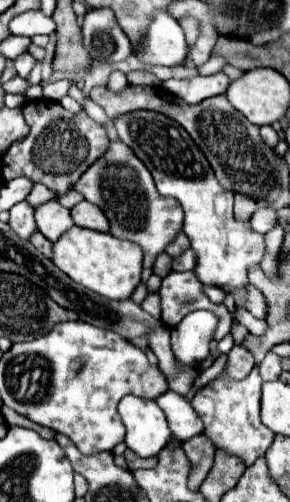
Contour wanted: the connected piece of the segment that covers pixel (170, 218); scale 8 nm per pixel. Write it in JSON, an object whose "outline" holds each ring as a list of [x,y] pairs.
{"outline":[[[112,142],[108,152],[102,158],[98,158],[88,168],[86,174],[82,174],[74,190],[82,192],[88,202],[94,202],[96,206],[102,208],[102,212],[110,220],[112,236],[136,242],[144,250],[144,268],[152,268],[156,256],[162,254],[166,246],[174,242],[174,238],[182,230],[184,220],[182,206],[176,200],[166,200],[164,196],[158,196],[158,190],[154,188],[154,180],[148,168],[122,142]]]}

